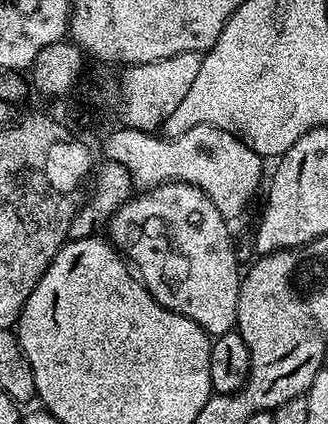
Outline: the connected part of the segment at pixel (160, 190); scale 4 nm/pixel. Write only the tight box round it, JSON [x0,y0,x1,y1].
[108,182,242,337]

